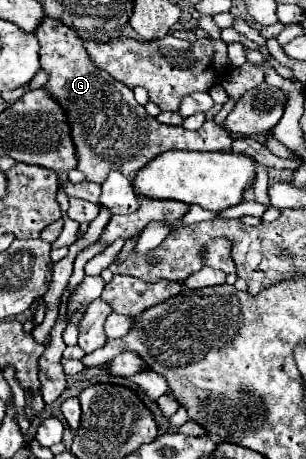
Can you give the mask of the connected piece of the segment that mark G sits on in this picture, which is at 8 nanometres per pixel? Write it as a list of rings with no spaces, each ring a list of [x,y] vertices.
[[[45,16],[35,34],[41,42],[41,68],[49,72],[45,88],[69,116],[77,146],[77,168],[87,176],[87,180],[101,184],[111,170],[119,170],[133,178],[137,170],[167,150],[231,152],[233,138],[223,132],[213,118],[205,120],[197,132],[187,132],[183,126],[165,126],[151,118],[145,108],[135,102],[133,92],[125,84],[115,82],[115,78],[91,64],[81,38],[69,26]]]

